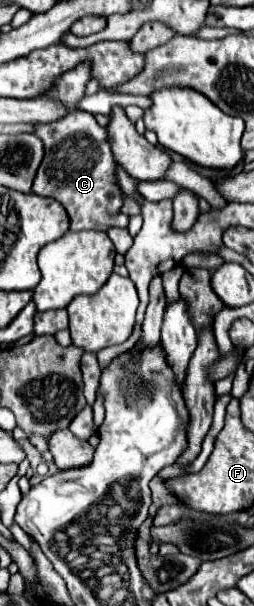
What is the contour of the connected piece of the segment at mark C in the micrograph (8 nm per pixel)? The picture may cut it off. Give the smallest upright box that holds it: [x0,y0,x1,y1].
[33,68,129,230]

